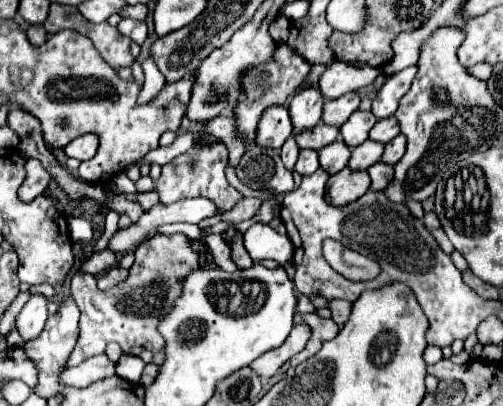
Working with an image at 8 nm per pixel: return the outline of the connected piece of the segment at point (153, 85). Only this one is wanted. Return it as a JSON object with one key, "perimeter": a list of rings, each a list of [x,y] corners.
{"perimeter":[[[151,55],[141,63],[141,69],[145,75],[145,83],[143,83],[143,91],[139,95],[139,103],[147,103],[161,91],[161,87],[165,85],[165,77],[155,67],[155,61],[151,59]]]}

